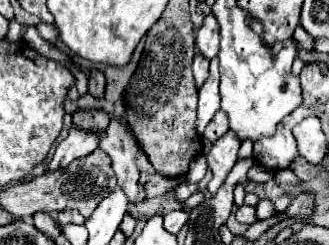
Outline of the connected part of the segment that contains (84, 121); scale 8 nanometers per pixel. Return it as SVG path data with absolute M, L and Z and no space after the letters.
M78 111L72 115L74 127L88 129L88 131L98 131L100 137L104 137L104 131L108 127L108 115L104 111Z

